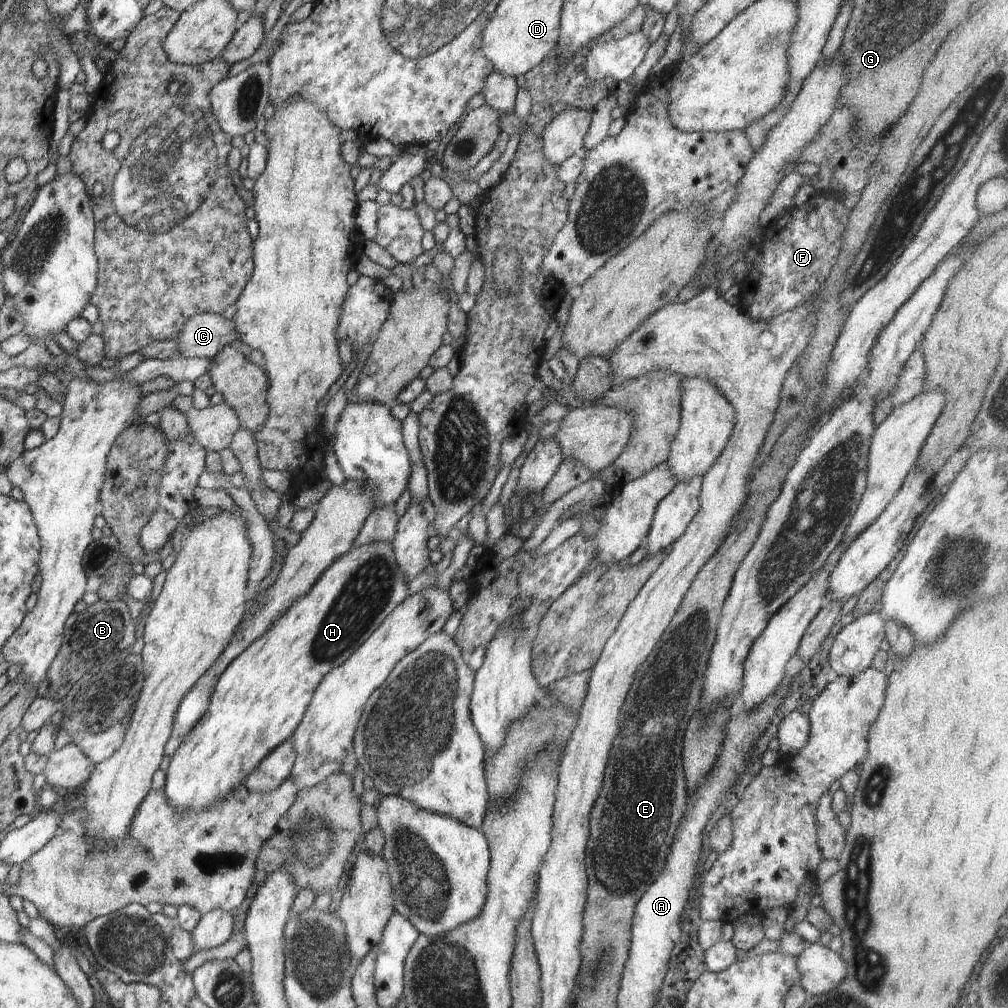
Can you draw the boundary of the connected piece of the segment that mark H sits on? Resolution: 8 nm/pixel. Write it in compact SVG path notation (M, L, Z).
M380 541L371 542L365 545L353 545L353 547L343 554L338 560L335 560L322 574L321 577L314 583L314 586L309 590L308 594L303 594L298 597L296 601L290 604L289 608L284 610L282 614L266 629L266 632L262 634L260 638L257 638L246 647L246 650L242 651L227 667L224 673L220 675L218 682L216 683L214 692L212 693L208 710L206 714L203 714L203 718L199 718L196 726L187 734L186 739L182 741L182 744L178 747L178 750L171 756L170 764L166 769L166 781L163 788L167 801L178 811L187 813L188 811L206 810L213 805L214 801L218 799L230 798L232 794L232 788L243 784L245 778L257 769L257 766L262 762L262 759L270 752L273 751L276 746L281 745L286 741L288 737L292 736L296 727L303 719L304 713L312 700L314 691L318 688L322 679L337 666L340 666L343 662L346 662L355 650L358 650L359 646L362 646L366 639L370 638L370 635L384 622L384 619L406 598L409 597L409 587L407 584L407 578L400 570L397 563L393 544Z

